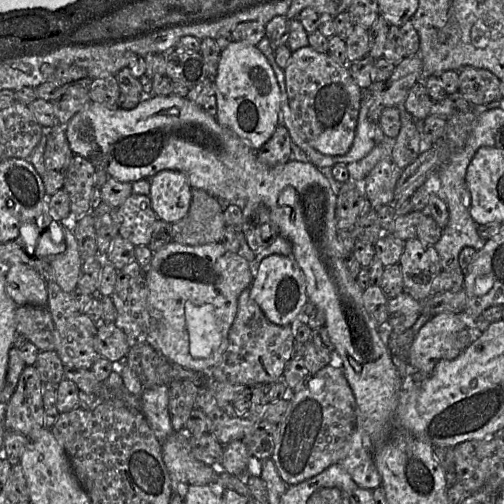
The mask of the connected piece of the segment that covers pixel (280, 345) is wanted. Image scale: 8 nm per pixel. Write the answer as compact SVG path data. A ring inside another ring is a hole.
M249 288L238 298L236 317L228 334L228 345L221 361L212 368L212 380L240 384L273 384L281 381L286 363L292 358L296 325L272 323L250 295Z

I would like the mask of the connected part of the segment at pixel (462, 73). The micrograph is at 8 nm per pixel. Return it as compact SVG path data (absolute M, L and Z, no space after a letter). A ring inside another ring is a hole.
M464 66L458 71L458 75L458 91L471 105L487 104L502 99L500 80L491 71Z

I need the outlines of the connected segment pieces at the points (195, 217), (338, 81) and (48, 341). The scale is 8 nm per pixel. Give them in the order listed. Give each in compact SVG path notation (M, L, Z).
M193 188L188 214L172 224L172 241L189 246L220 243L225 228L223 202Z
M306 46L292 52L284 72L291 111L309 145L324 155L346 154L355 137L362 97L347 64Z
M18 305L15 312L17 335L23 336L40 351L55 350L55 327L47 307Z

